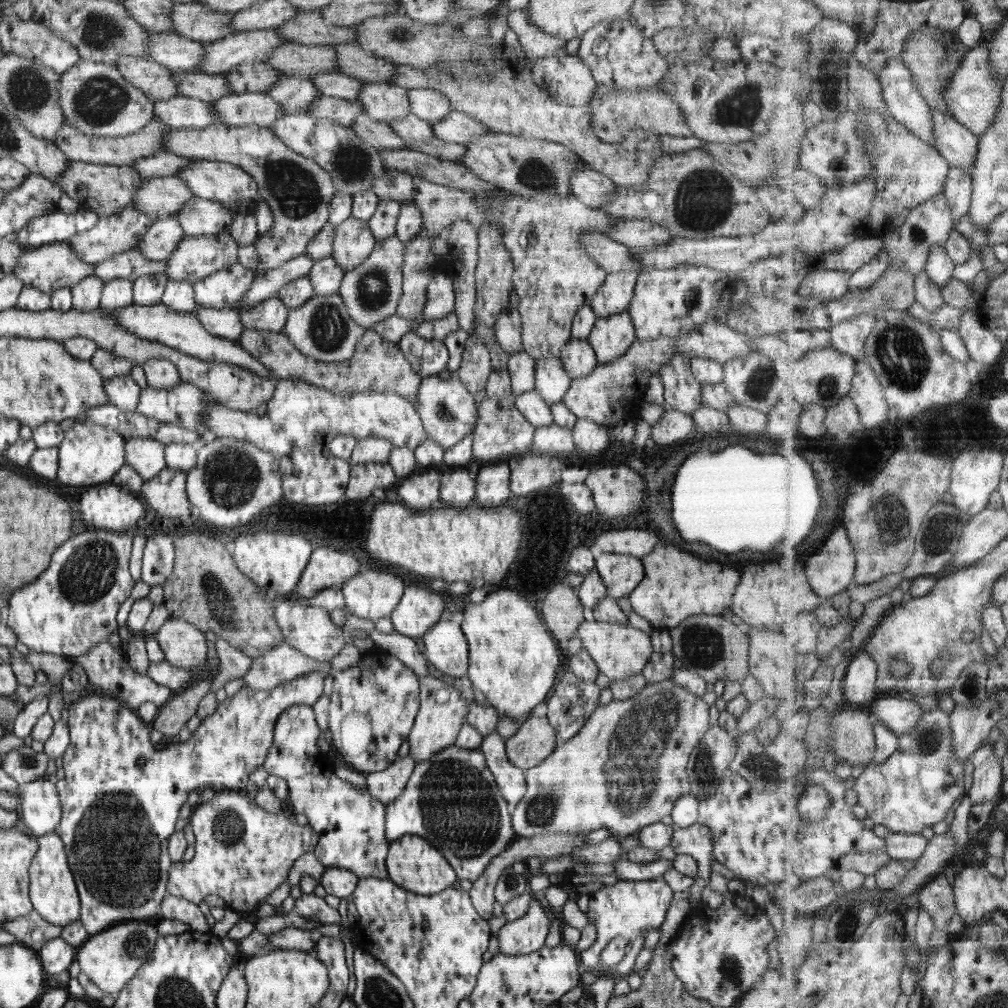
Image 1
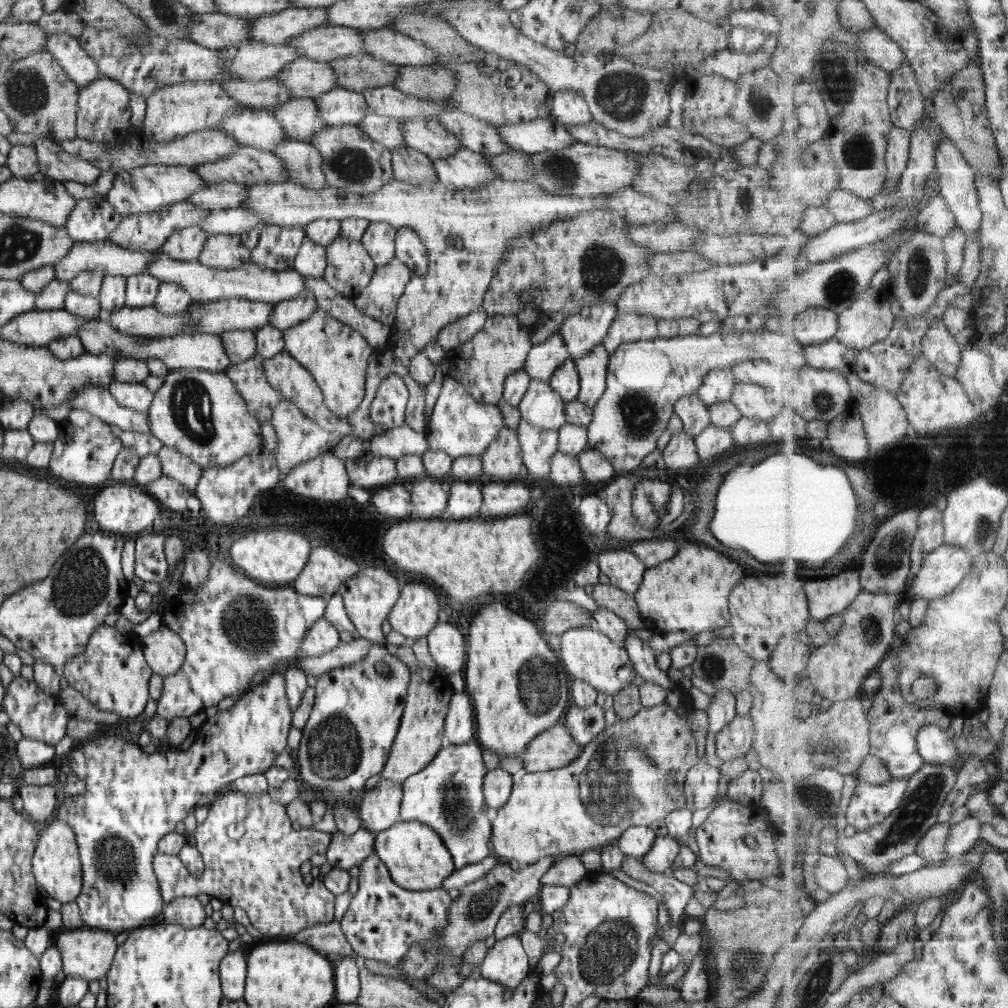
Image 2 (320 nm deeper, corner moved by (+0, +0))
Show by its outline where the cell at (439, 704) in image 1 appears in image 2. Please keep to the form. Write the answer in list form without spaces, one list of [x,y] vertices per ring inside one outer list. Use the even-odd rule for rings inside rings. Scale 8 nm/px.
[[[427,667],[411,673],[404,714],[394,739],[390,756],[381,770],[381,778],[403,782],[413,774],[420,772],[436,757],[445,744],[445,716],[452,696],[452,688],[447,678],[438,676]]]

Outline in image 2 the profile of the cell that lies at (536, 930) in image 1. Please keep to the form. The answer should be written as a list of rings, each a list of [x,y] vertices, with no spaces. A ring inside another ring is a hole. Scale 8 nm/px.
[[[518,934],[496,940],[481,963],[482,978],[516,989],[532,971],[532,960],[526,955]]]

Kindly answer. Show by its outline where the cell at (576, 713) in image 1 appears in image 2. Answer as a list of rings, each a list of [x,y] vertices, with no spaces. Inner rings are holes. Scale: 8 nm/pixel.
[[[596,703],[584,708],[572,704],[566,710],[561,723],[574,740],[584,748],[605,729],[604,712],[605,710]]]

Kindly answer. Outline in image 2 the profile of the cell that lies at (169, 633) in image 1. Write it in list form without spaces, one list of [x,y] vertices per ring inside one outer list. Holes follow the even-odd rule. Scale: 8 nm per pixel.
[[[162,624],[142,641],[144,656],[153,674],[166,678],[180,670],[186,649],[184,641],[173,630]]]

